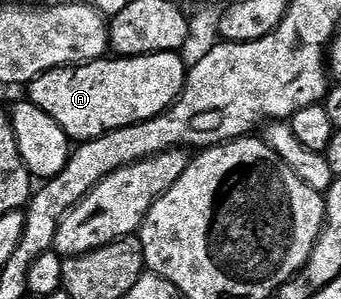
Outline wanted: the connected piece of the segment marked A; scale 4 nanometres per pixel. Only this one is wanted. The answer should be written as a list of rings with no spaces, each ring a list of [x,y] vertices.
[[[176,52],[143,54],[137,58],[112,56],[98,62],[60,66],[56,70],[47,70],[45,74],[40,74],[35,80],[27,83],[27,97],[38,108],[42,108],[42,112],[46,112],[46,116],[50,116],[50,120],[54,120],[58,128],[62,128],[62,132],[66,132],[68,139],[77,143],[89,142],[91,138],[100,138],[106,132],[133,126],[164,113],[175,102],[184,87],[186,62],[184,66],[180,57],[181,55]]]

